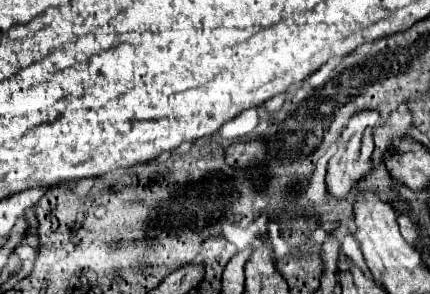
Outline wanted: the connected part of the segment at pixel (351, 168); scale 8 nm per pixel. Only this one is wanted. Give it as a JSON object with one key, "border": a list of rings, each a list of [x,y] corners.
{"border":[[[370,110],[370,112],[358,112],[356,116],[352,116],[352,122],[348,122],[348,126],[342,132],[342,138],[338,142],[338,152],[330,158],[328,162],[328,172],[326,172],[326,184],[328,184],[328,194],[332,198],[346,198],[348,192],[352,192],[358,186],[358,180],[362,180],[366,174],[370,174],[372,170],[372,152],[374,152],[374,144],[372,144],[372,126],[378,122],[378,112]]]}

